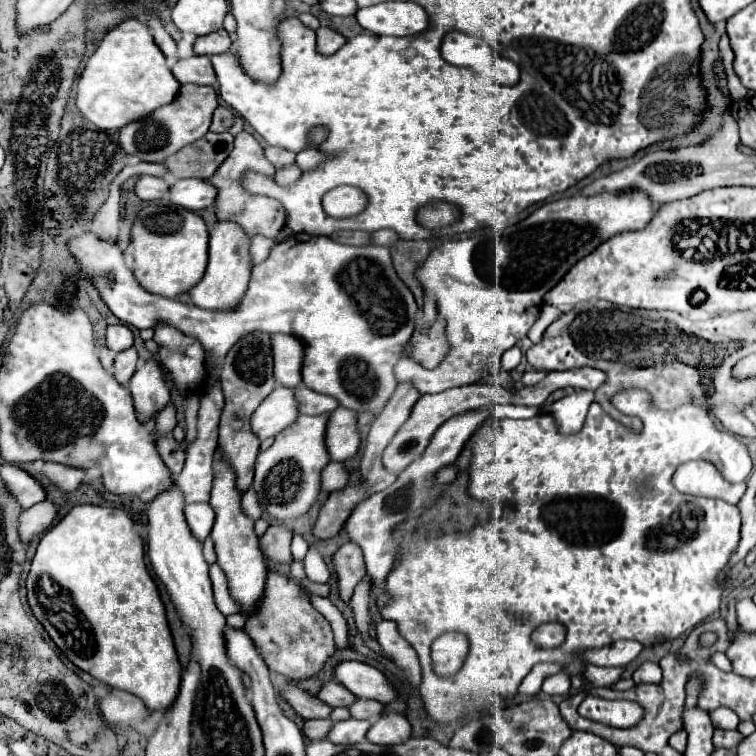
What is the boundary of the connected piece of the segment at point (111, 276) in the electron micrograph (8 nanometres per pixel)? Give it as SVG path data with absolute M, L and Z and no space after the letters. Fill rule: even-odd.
M84 234L84 236L74 238L70 242L70 252L82 264L82 270L88 274L88 278L96 284L102 300L120 320L140 330L156 328L158 324L174 326L182 334L192 336L202 344L204 354L206 354L206 364L212 370L220 368L220 362L226 356L226 350L230 350L234 342L237 342L241 336L253 333L254 330L262 330L268 334L282 332L282 334L300 338L300 342L306 348L306 356L302 364L304 386L308 386L314 392L328 394L336 398L342 406L352 408L356 412L364 412L364 410L380 412L384 408L386 400L392 396L396 388L392 368L400 360L400 352L404 344L414 334L416 302L414 302L412 292L404 286L404 282L398 278L394 270L388 246L376 246L376 244L348 246L348 244L338 244L328 236L296 234L276 244L268 260L252 270L250 288L244 300L240 302L240 306L232 312L202 310L192 304L182 304L178 300L168 300L168 298L146 292L136 282L132 270L126 266L118 244L104 242L96 238L94 234Z

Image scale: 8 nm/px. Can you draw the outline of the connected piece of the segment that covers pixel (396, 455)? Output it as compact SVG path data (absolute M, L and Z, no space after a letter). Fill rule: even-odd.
M470 384L470 386L460 386L460 388L450 388L438 394L424 394L418 398L418 402L412 408L410 418L402 424L402 428L396 432L396 436L392 438L392 442L388 444L388 448L384 450L384 466L392 472L402 472L406 466L410 466L416 458L420 458L420 454L426 450L432 434L436 432L436 428L440 424L444 424L448 418L470 412L470 410L478 410L486 404L496 402L496 392L492 386L488 384Z

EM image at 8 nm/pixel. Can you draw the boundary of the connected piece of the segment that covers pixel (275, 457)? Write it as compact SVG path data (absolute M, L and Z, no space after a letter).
M300 414L276 436L274 444L256 458L256 476L252 486L264 512L276 522L288 522L304 516L316 504L322 492L322 470L330 462L326 442L322 442L322 434L326 434L326 418L330 418L330 414Z

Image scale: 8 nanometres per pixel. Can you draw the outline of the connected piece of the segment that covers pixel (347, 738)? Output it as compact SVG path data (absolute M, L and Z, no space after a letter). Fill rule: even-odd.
M356 718L334 722L326 740L334 744L358 744L366 738L366 732L370 726L372 726L370 720L356 720Z

